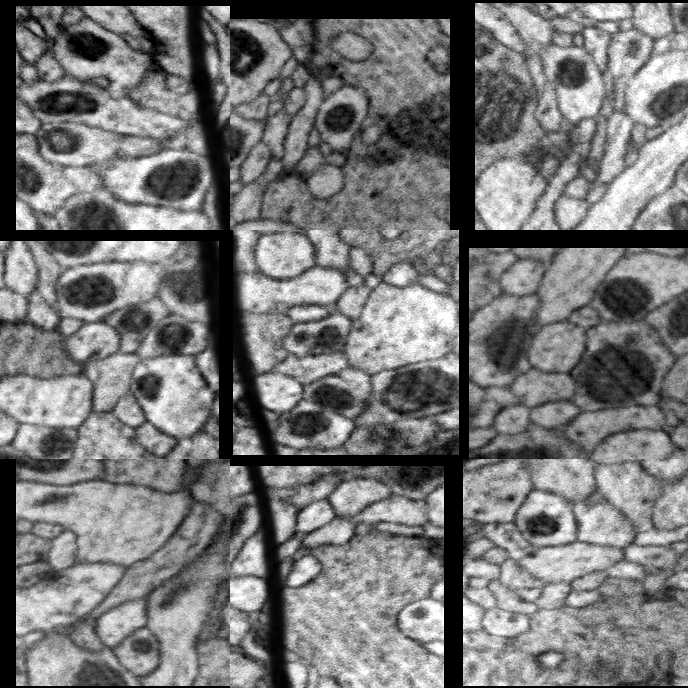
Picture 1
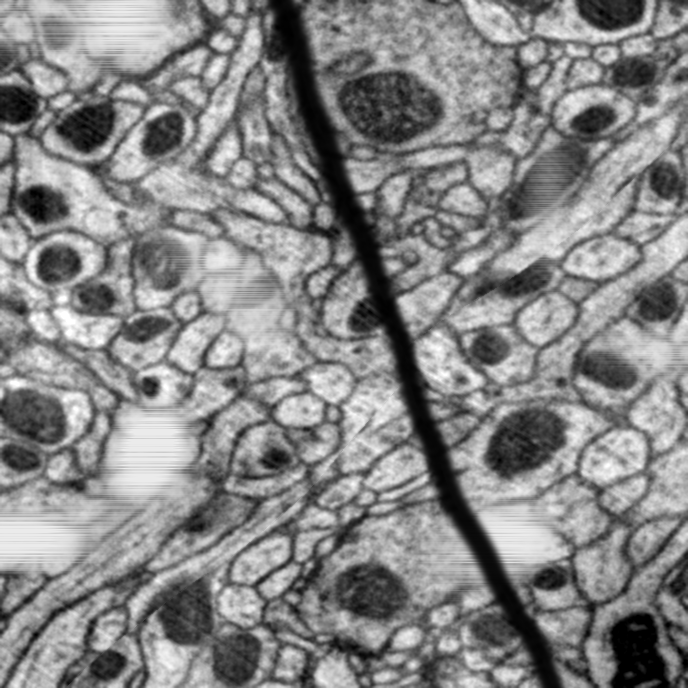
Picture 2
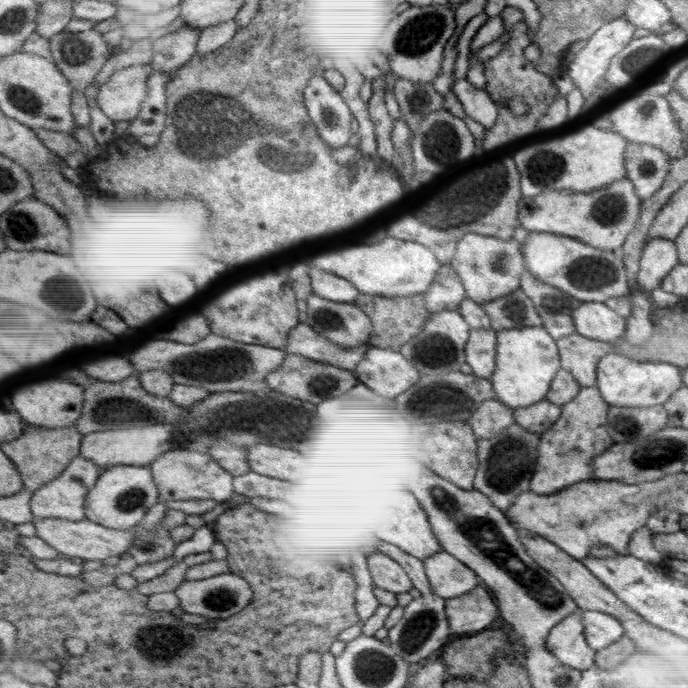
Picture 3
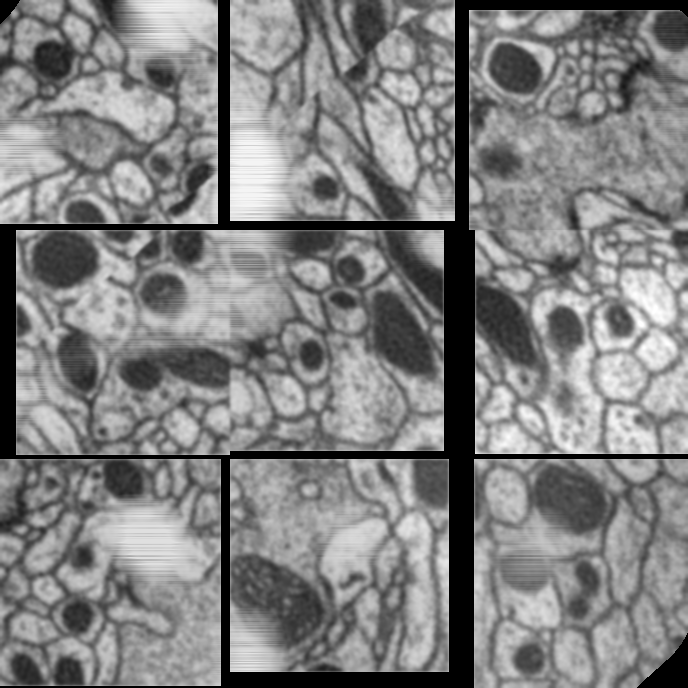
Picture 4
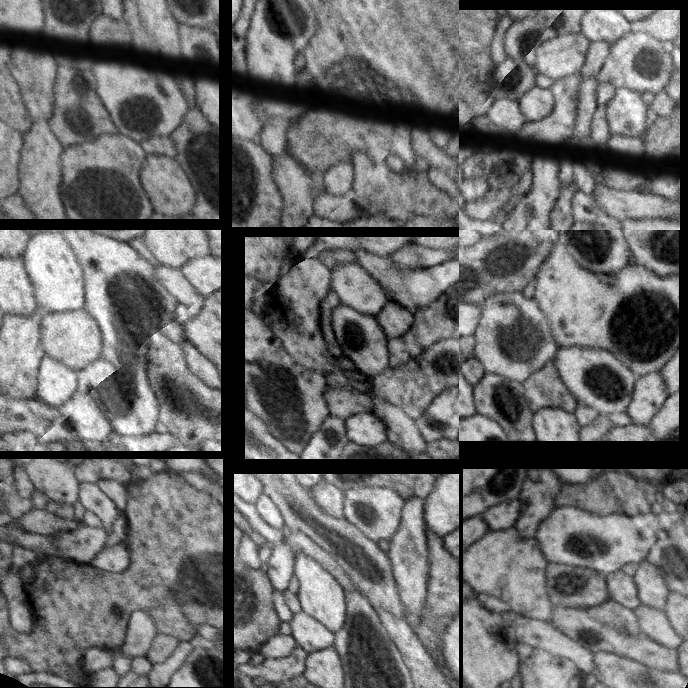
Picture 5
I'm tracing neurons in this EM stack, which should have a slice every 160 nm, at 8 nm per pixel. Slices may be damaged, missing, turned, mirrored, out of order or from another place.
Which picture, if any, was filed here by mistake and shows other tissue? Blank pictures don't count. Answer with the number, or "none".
none

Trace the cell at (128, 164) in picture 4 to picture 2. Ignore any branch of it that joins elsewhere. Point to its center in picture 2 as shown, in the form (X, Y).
(89, 332)

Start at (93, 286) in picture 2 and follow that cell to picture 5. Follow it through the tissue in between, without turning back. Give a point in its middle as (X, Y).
(542, 389)

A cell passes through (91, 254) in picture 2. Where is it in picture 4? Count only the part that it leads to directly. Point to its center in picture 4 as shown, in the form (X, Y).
(89, 218)

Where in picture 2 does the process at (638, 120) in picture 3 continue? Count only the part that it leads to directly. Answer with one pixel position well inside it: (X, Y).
(87, 132)

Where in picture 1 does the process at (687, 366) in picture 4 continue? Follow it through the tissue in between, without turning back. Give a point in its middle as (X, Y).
(627, 486)

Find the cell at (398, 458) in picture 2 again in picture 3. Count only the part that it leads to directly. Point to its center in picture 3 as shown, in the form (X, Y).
(276, 462)

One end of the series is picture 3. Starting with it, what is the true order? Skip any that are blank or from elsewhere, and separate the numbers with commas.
3, 1, 4, 5, 2

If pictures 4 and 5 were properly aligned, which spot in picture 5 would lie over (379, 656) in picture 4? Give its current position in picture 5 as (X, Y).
(237, 58)

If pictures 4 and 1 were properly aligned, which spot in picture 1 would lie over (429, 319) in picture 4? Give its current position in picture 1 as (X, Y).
(408, 430)

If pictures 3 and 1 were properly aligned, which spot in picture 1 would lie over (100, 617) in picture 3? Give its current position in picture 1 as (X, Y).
(572, 632)

